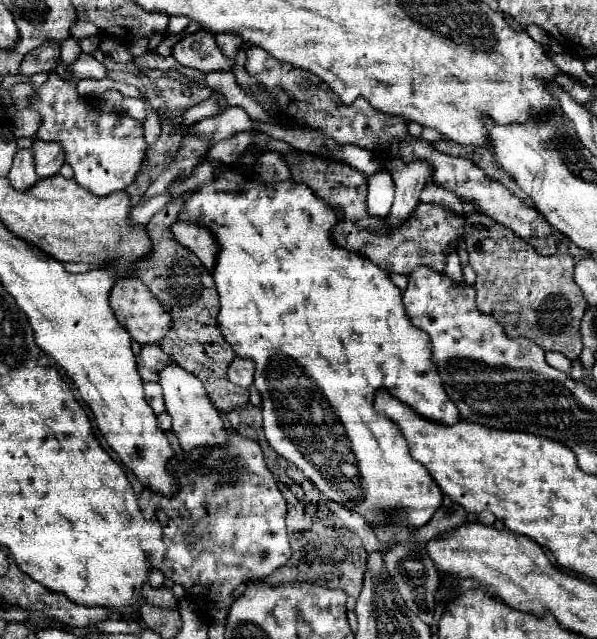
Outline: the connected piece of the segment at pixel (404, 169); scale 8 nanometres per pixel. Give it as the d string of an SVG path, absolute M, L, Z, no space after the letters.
M394 155L390 157L388 171L394 177L396 197L386 219L390 225L400 225L420 203L420 191L432 179L432 165L428 161L404 163L398 155Z

